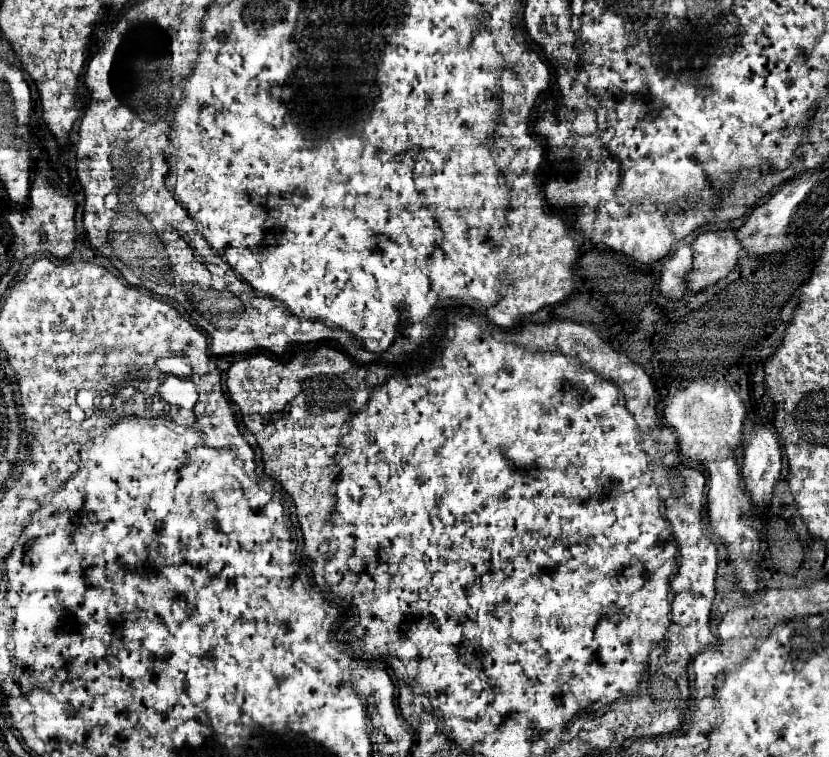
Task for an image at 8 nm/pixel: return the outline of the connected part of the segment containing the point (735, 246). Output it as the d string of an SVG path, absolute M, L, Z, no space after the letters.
M706 230L692 242L694 266L686 292L702 292L730 274L740 258L740 244L734 230Z

